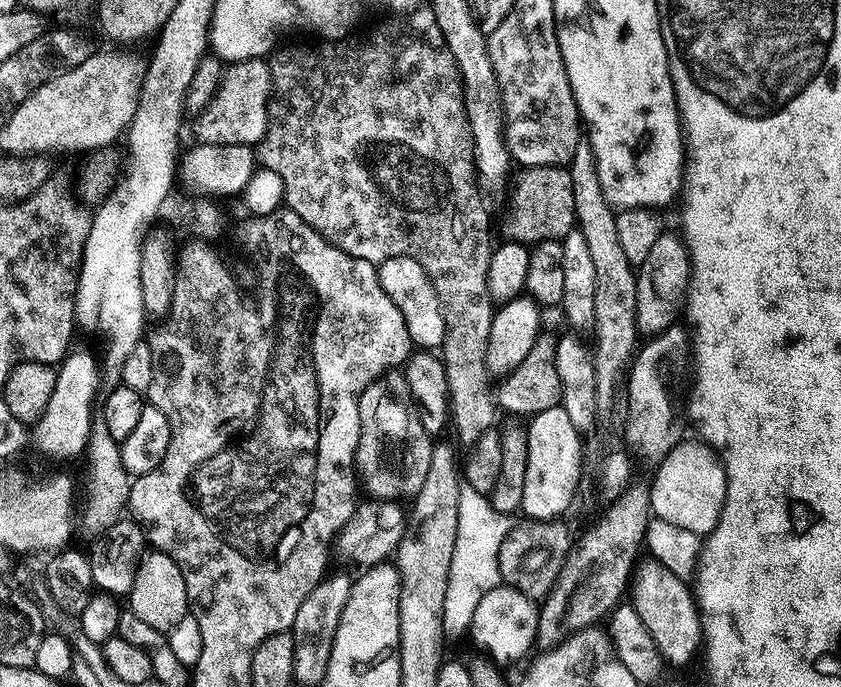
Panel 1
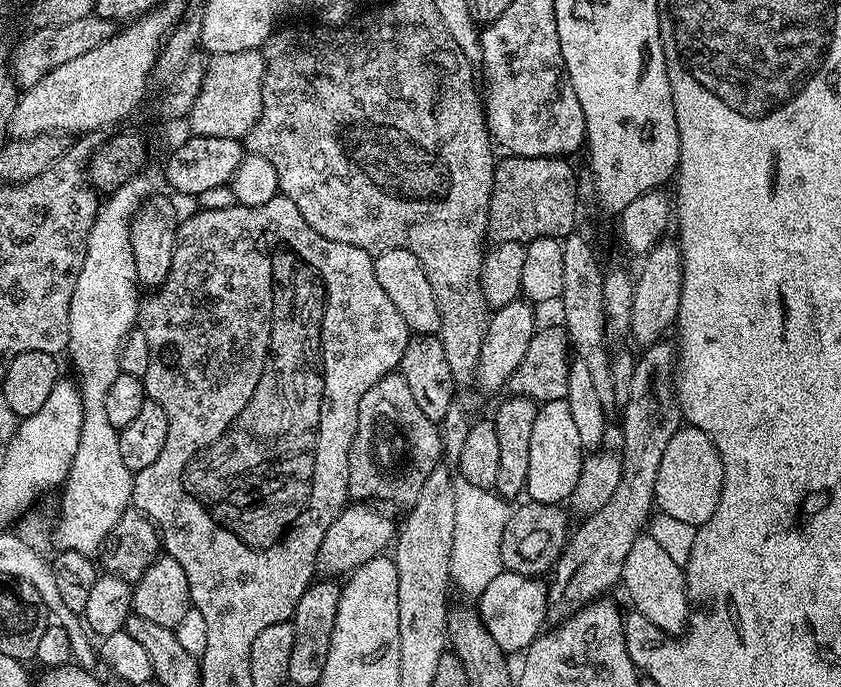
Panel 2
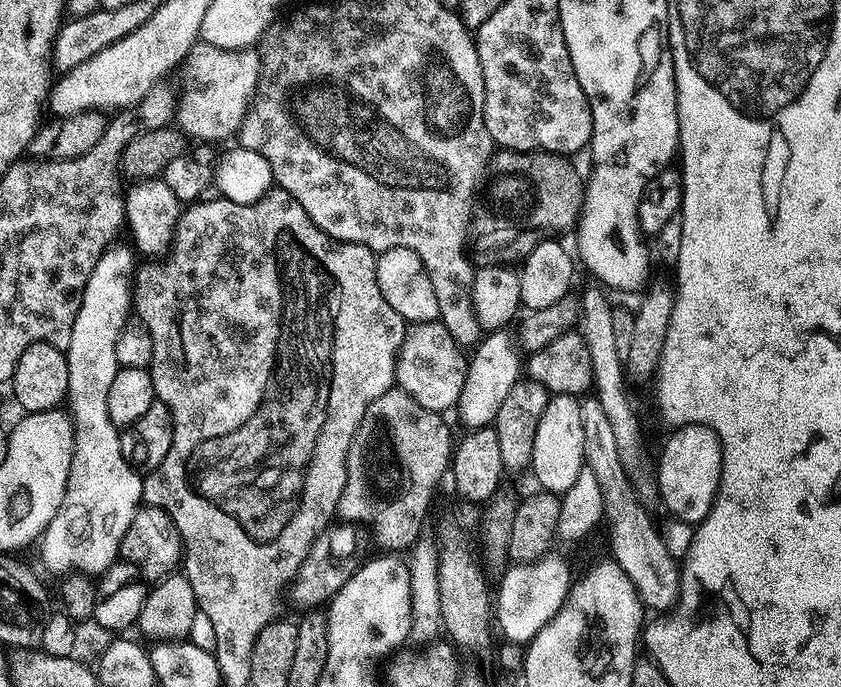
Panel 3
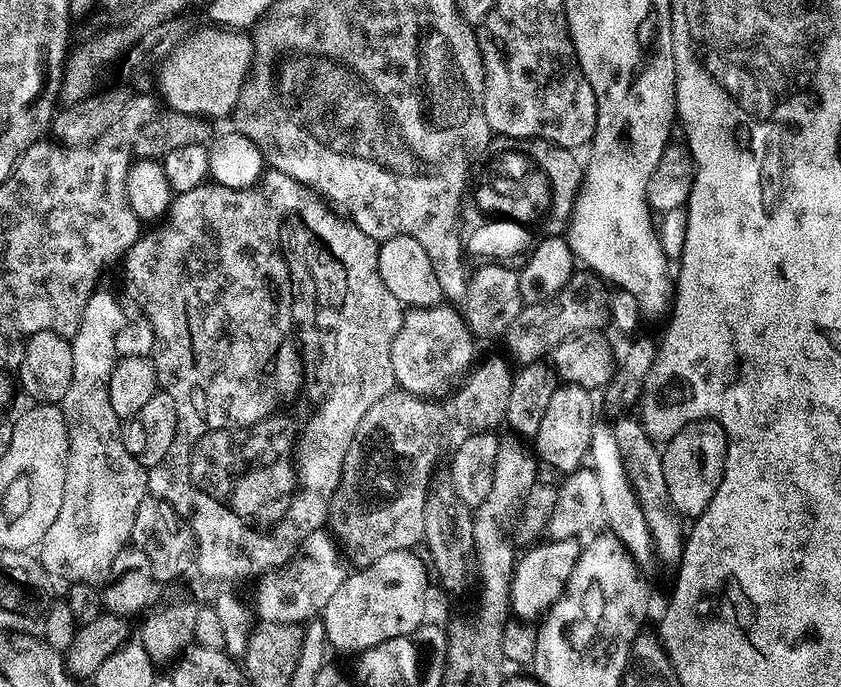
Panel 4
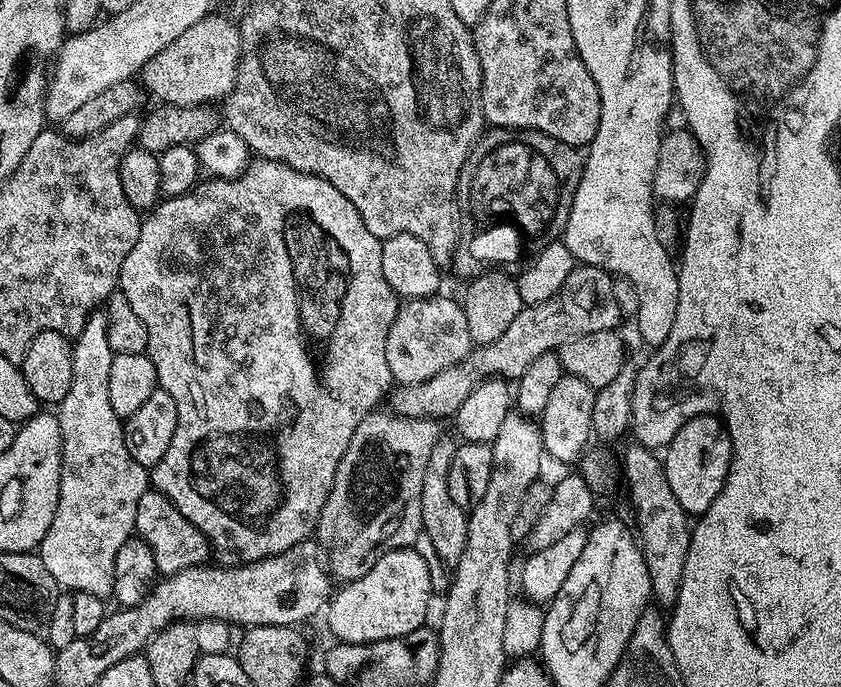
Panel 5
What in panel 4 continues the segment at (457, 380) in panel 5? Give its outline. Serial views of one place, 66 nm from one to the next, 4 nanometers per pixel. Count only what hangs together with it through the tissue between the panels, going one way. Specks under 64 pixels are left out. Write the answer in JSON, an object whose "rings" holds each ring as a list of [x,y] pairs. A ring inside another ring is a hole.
{"rings":[[[580,270],[568,279],[568,285],[556,296],[550,297],[543,304],[525,304],[518,318],[514,318],[504,333],[502,343],[508,347],[507,355],[513,361],[517,360],[517,365],[534,364],[547,357],[566,338],[587,333],[587,328],[596,327],[605,318],[605,281],[597,273]]]}

